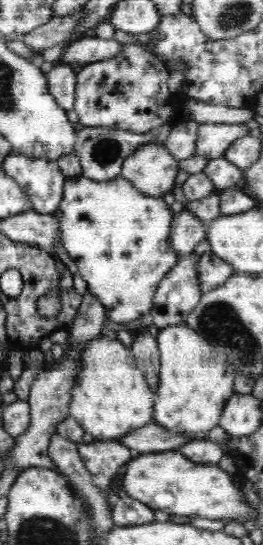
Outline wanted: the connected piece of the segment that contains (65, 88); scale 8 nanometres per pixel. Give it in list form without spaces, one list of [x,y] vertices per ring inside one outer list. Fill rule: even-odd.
[[[57,62],[47,74],[49,92],[64,109],[74,108],[77,75],[71,64]]]

